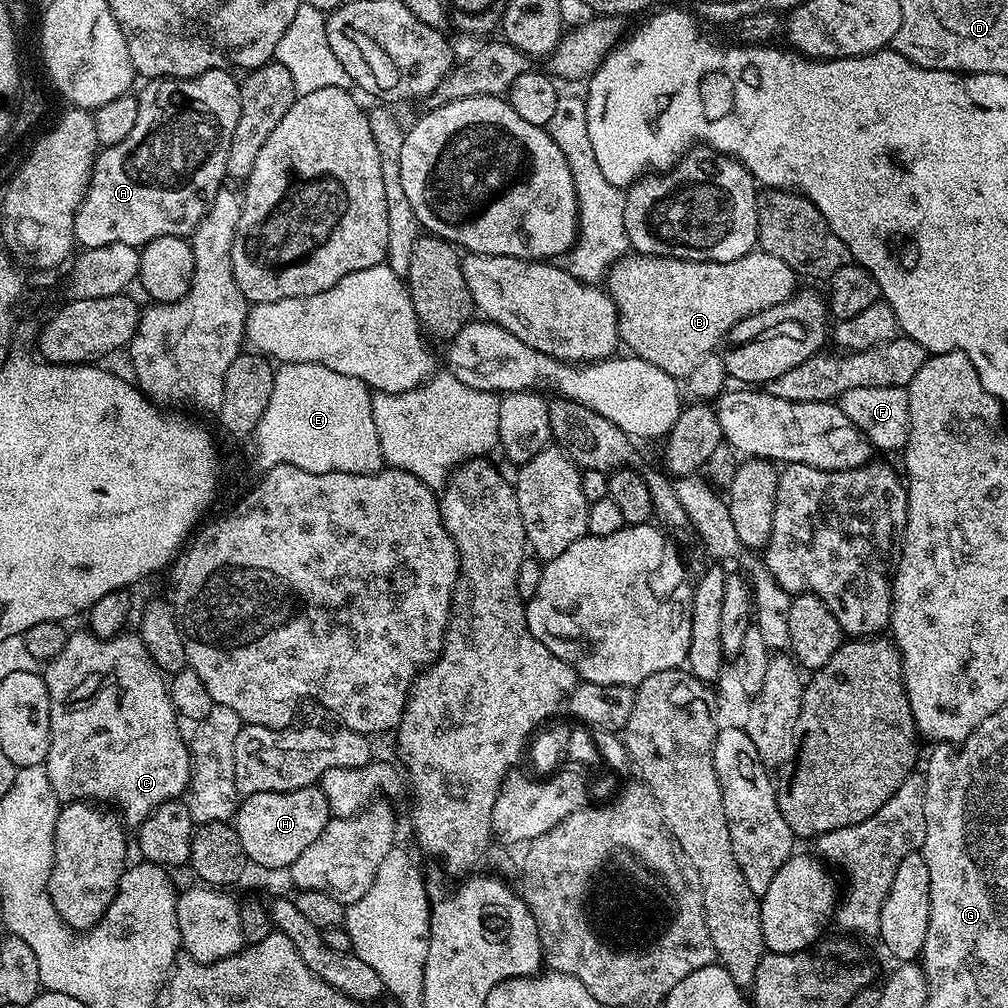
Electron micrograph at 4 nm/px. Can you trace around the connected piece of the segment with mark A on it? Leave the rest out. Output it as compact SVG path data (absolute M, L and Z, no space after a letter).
M215 68L187 78L152 78L138 92L138 122L122 142L107 145L92 167L88 193L74 218L76 243L81 249L126 242L140 248L163 236L191 237L228 174L230 142L240 117L240 80L231 71Z

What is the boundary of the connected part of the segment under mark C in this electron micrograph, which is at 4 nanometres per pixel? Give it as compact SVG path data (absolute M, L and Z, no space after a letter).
M87 630L73 631L68 637L66 646L62 649L62 654L58 654L58 658L47 661L43 665L42 675L50 698L50 734L52 735L46 767L50 774L50 786L54 786L61 801L95 802L100 806L111 805L125 825L139 826L142 822L146 822L146 818L150 818L154 810L158 810L158 806L162 806L162 802L183 797L189 791L192 783L192 753L185 733L184 736L180 733L181 721L176 715L176 708L168 693L169 681L165 673L160 671L154 658L150 658L150 650L146 650L140 635L132 633L131 636L130 633L131 631L125 630L118 636L103 640Z

